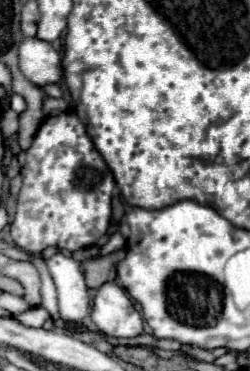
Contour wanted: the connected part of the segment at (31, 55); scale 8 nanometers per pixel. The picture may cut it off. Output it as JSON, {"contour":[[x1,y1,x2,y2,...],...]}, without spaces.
{"contour":[[24,38,20,44,20,70,36,86,60,84,62,62,52,44,38,38]]}

